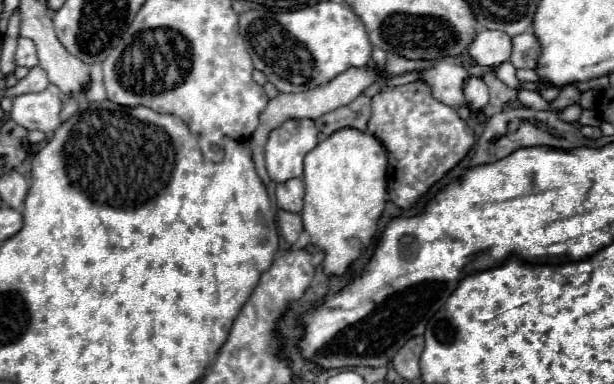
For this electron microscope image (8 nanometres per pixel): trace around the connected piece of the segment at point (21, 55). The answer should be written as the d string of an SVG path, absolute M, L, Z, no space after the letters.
M19 38L17 42L17 66L37 66L37 52L35 52L35 44L27 38Z

